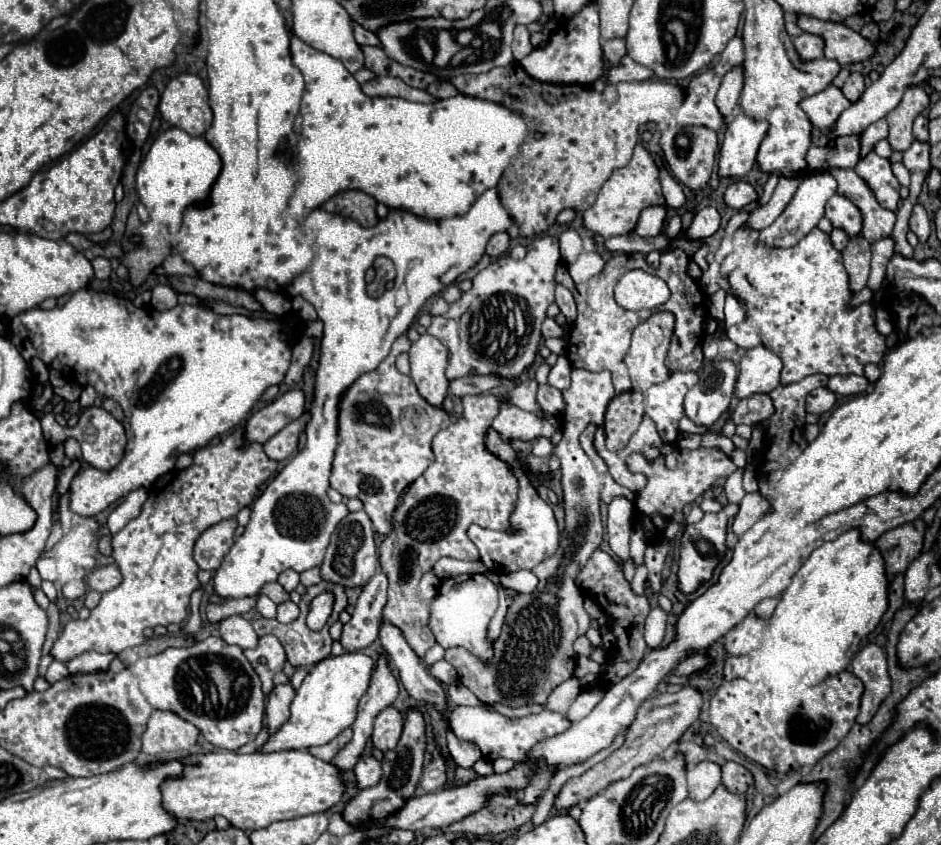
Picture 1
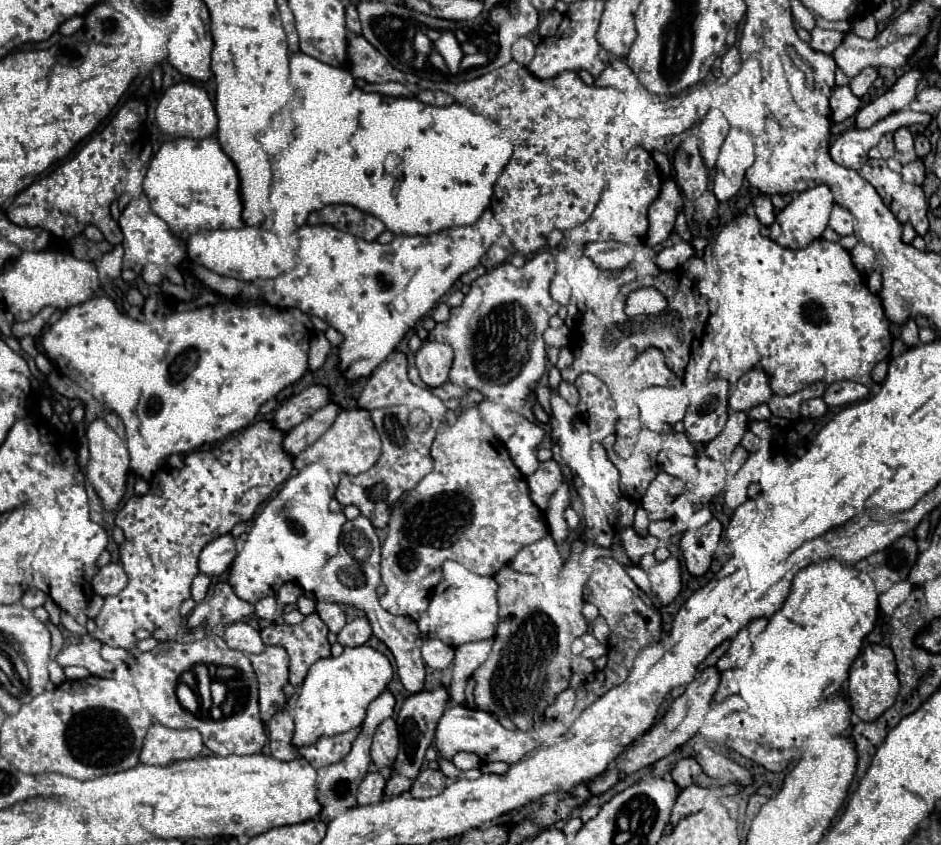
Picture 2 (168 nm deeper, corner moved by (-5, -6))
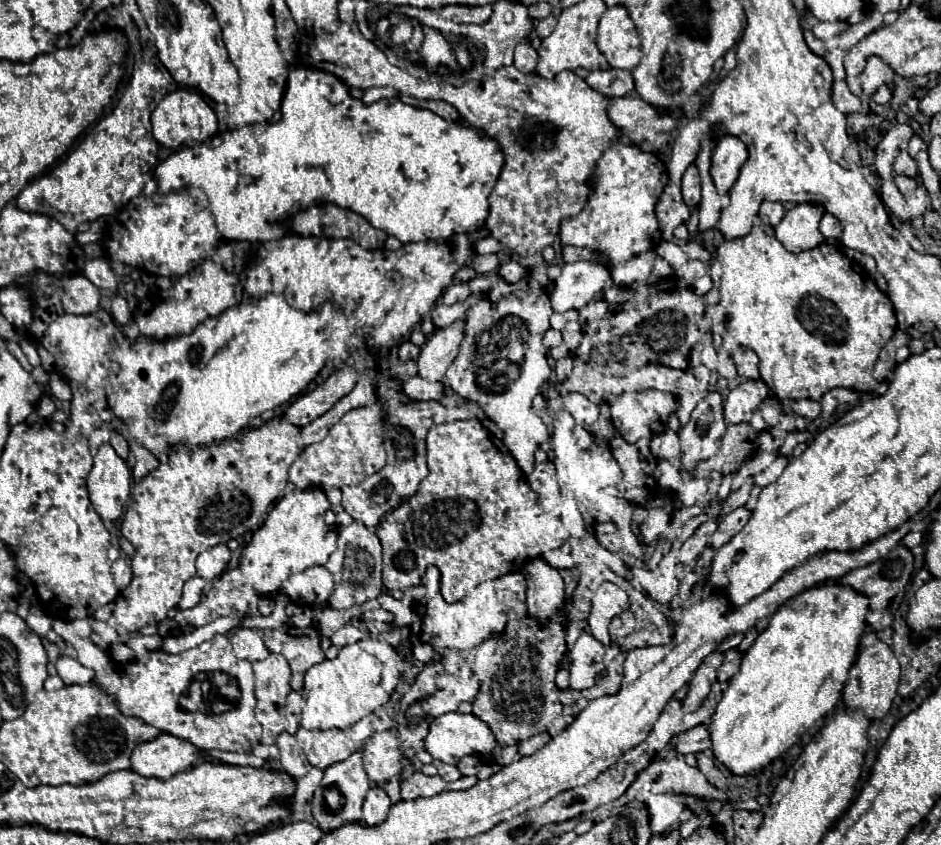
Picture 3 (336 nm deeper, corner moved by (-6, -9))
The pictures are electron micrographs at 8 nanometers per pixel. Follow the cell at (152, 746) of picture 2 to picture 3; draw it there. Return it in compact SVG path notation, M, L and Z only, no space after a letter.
M160 733L156 739L136 745L130 757L130 769L142 777L168 779L200 761L204 761L204 753L200 753L192 743Z

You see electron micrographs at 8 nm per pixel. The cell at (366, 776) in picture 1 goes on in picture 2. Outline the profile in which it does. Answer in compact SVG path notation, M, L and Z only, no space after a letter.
M369 772L365 780L359 784L357 792L357 804L367 806L367 804L377 804L383 800L383 790L385 790L385 778L379 772Z

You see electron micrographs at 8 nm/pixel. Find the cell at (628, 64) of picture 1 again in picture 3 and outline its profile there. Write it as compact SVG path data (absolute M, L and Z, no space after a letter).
M604 69L604 71L592 71L586 77L586 83L608 95L608 97L624 97L634 89L634 83L628 75L628 71L618 71L618 69Z

